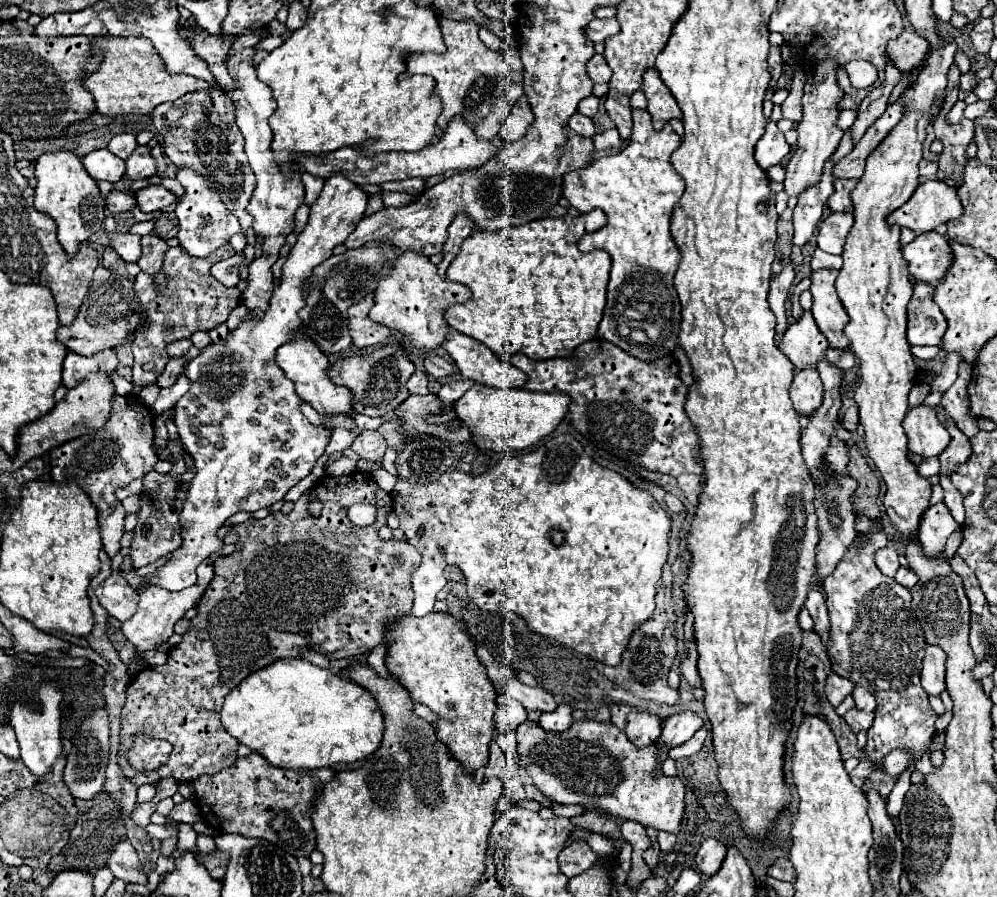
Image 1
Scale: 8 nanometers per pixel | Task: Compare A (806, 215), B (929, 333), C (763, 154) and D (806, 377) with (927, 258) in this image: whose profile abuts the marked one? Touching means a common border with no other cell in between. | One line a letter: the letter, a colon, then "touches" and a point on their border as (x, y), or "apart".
A: apart
B: touches (924, 282)
C: apart
D: apart

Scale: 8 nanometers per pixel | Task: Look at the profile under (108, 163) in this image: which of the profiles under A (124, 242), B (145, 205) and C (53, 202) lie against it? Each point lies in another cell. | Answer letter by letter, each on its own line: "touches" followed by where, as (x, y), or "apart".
A: apart
B: apart
C: touches (86, 170)

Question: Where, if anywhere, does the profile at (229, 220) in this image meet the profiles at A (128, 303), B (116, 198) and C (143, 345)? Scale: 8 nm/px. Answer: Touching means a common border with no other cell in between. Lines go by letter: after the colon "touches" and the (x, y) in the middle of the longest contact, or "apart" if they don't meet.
A: apart
B: apart
C: touches (201, 256)

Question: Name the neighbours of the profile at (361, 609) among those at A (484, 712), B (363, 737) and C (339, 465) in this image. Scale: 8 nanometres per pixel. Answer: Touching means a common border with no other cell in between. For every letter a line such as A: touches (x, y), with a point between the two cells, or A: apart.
A: touches (390, 622)
B: touches (240, 683)
C: touches (341, 475)

